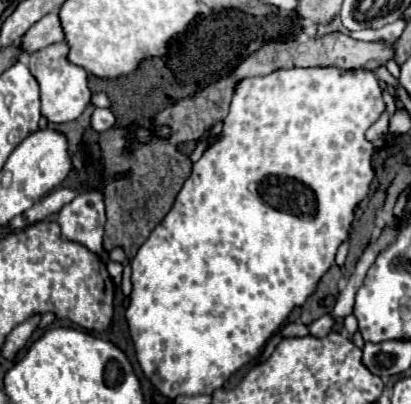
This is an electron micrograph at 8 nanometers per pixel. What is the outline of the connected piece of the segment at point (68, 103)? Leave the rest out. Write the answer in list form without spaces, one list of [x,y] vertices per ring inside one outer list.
[[[57,42],[43,50],[29,54],[29,70],[41,86],[41,114],[51,124],[71,122],[83,114],[91,100],[91,90],[87,86],[87,72],[81,66],[67,62],[67,44]]]

